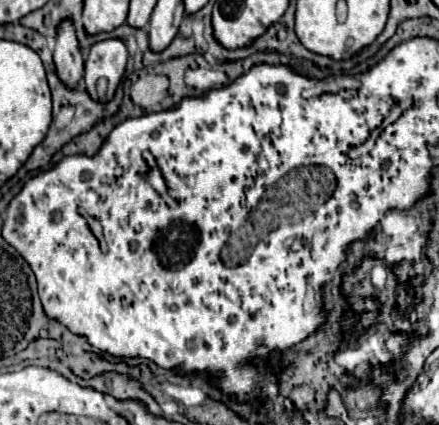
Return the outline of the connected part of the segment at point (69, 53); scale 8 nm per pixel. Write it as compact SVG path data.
M63 21L63 25L59 25L59 35L55 39L55 51L53 51L53 63L57 69L57 77L65 87L75 89L81 83L83 57L77 47L71 21Z

